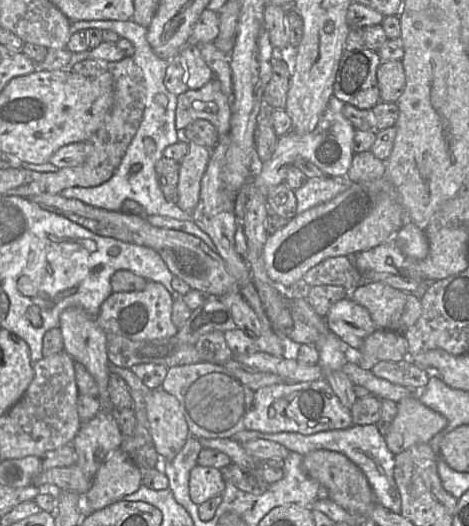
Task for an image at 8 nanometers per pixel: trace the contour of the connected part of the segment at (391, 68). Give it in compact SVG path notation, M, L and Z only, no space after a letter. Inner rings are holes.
M401 60L382 61L377 69L380 101L397 102L405 88L405 72Z

